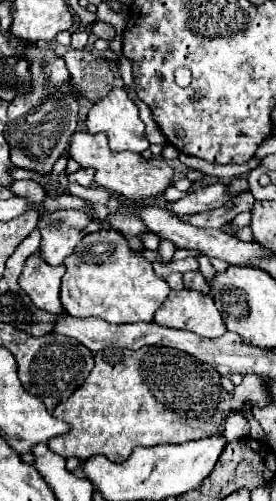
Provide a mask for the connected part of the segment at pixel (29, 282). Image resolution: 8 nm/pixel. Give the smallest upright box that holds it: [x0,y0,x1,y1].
[18,254,64,314]

